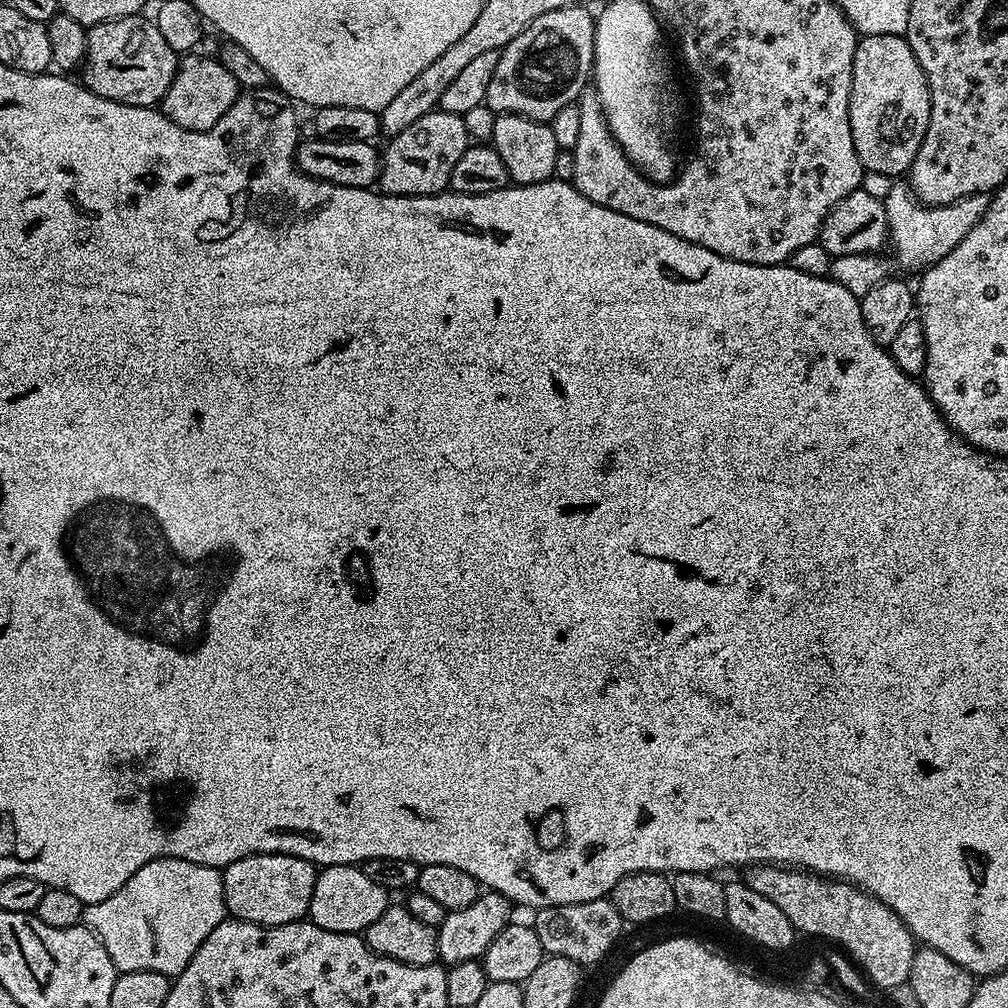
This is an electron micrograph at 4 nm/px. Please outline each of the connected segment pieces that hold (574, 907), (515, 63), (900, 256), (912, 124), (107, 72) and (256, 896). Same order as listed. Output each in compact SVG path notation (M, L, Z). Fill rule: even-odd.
M611 899L594 902L574 902L566 906L546 906L535 913L534 927L538 942L548 956L568 958L579 966L596 964L616 944L626 921L620 916Z
M573 6L550 10L546 14L538 14L522 34L510 41L504 48L499 49L496 65L490 78L490 86L486 90L484 104L493 108L493 113L508 113L525 116L528 119L551 122L563 107L575 105L585 91L590 73L594 65L594 38L596 37L596 21L593 13L586 9Z
M892 182L888 193L883 193L884 209L888 219L888 230L890 233L890 248L896 251L896 260L904 264L908 256L920 263L919 267L925 269L931 264L937 264L970 230L978 223L984 215L986 200L983 195L963 196L960 200L954 200L949 204L933 204L931 206L920 203L912 195L907 183Z
M865 36L856 45L850 86L850 134L869 173L900 178L912 167L930 122L928 79L903 36Z
M137 14L110 22L93 24L87 29L88 55L82 65L82 83L94 94L110 102L156 108L163 100L170 82L174 82L178 53L166 43L155 19Z
M258 854L238 858L238 862L223 869L224 874L224 907L229 917L245 920L251 924L261 924L267 928L293 924L296 920L305 919L309 914L308 907L312 899L318 896L318 868L309 860L286 854Z

